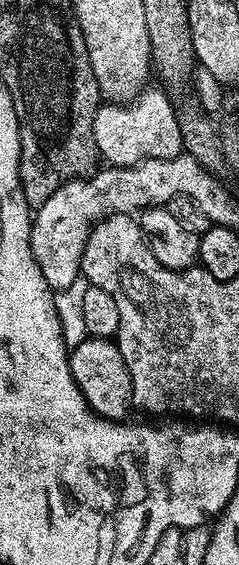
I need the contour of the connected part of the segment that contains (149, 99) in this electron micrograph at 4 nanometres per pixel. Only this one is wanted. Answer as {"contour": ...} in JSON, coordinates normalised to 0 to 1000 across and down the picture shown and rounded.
{"contour":[[[590,163],[556,186],[435,182],[406,193],[393,204],[393,253],[406,273],[431,283],[439,278],[435,285],[456,294],[586,292],[628,281],[711,281],[770,271],[762,232],[736,209],[736,188],[699,163],[665,163]]]}

